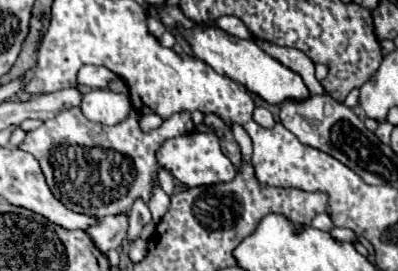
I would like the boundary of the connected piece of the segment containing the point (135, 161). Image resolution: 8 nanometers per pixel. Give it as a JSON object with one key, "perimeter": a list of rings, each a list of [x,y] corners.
{"perimeter":[[[79,107],[67,109],[53,119],[41,123],[41,127],[27,131],[19,149],[31,153],[47,179],[51,193],[71,211],[105,217],[115,213],[129,213],[137,197],[149,201],[153,181],[157,177],[157,147],[171,137],[191,133],[195,129],[191,113],[179,111],[163,121],[159,129],[143,133],[137,123],[139,113],[133,111],[125,121],[107,127],[89,121]]]}

